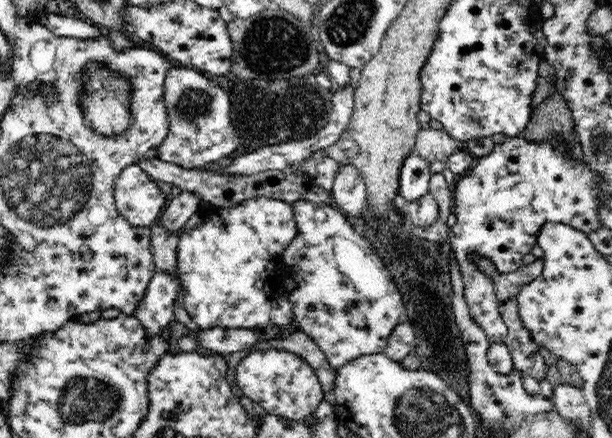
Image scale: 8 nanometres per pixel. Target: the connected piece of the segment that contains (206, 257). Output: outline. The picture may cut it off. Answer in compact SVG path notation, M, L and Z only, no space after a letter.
M253 197L235 207L216 207L201 200L198 209L180 230L177 245L177 270L183 283L181 305L197 324L198 329L235 328L251 329L265 326L288 328L295 324L288 292L273 278L274 267L281 264L282 252L297 234L293 207L285 201L267 197Z

